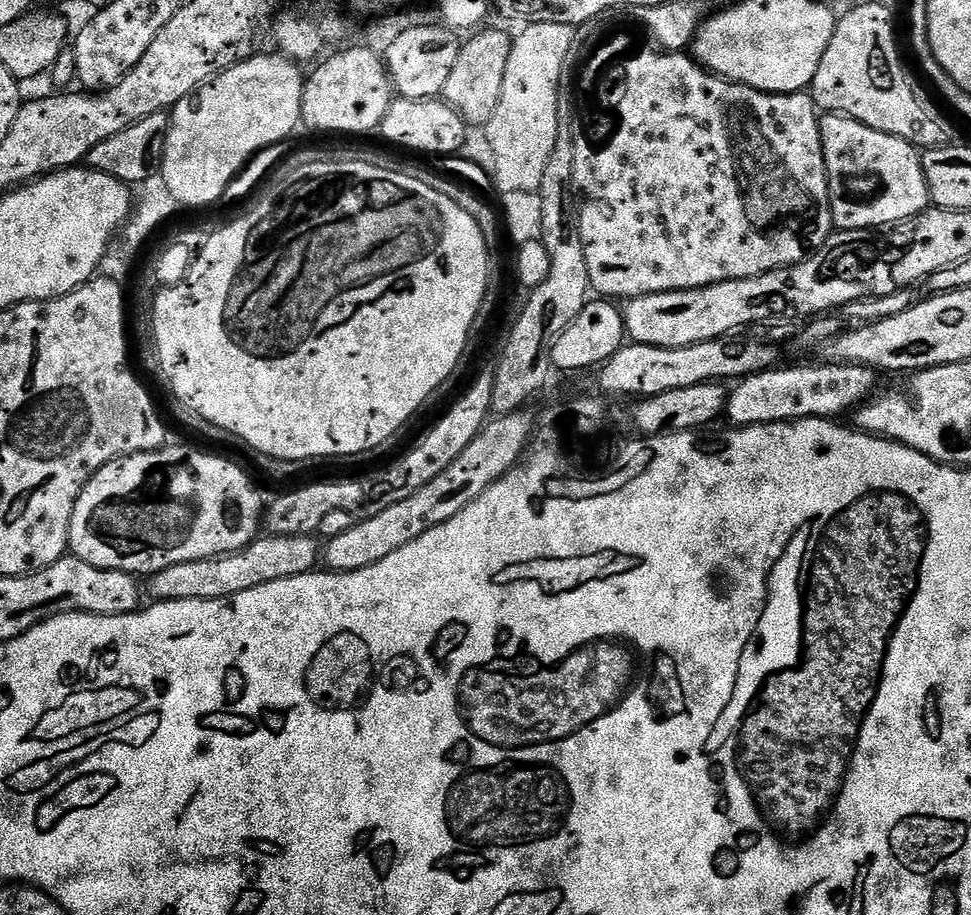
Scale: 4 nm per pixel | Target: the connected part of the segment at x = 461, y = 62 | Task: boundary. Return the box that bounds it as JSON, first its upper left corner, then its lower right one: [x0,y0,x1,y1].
[442,28,513,126]

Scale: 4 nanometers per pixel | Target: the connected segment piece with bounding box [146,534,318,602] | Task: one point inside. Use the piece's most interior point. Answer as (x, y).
(265, 559)

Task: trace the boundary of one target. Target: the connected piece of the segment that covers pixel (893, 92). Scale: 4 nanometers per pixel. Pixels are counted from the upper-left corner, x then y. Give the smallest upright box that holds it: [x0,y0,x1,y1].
[810,4,953,150]

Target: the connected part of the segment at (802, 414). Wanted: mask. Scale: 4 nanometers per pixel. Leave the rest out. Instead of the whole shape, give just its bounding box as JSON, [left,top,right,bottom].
[727,363,877,428]

